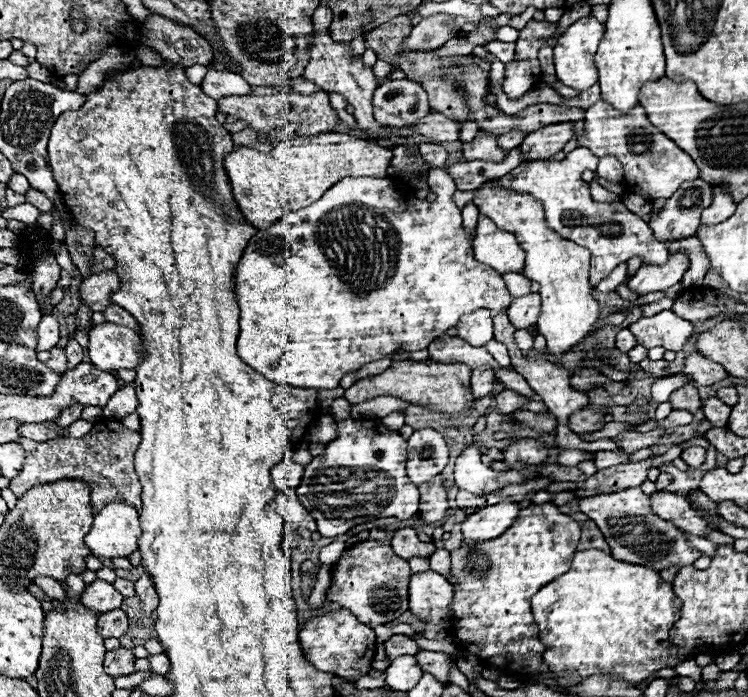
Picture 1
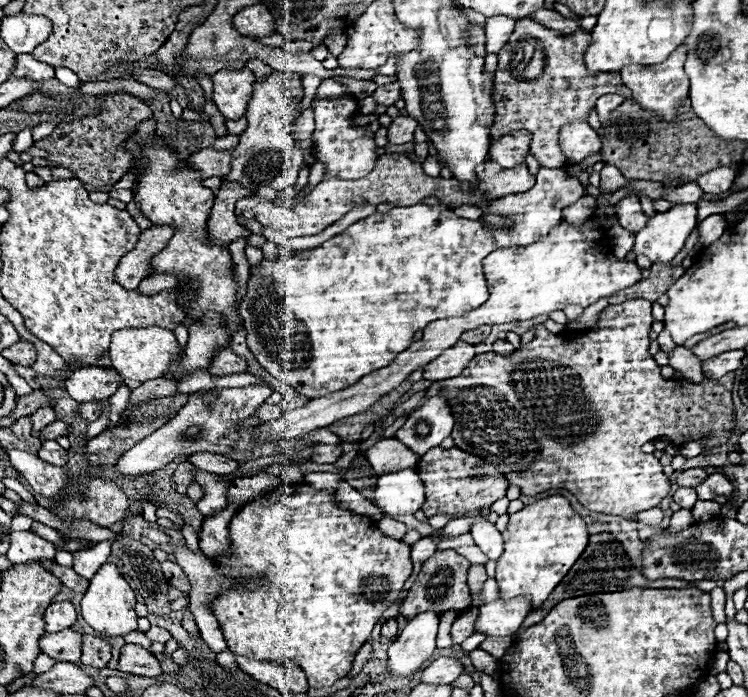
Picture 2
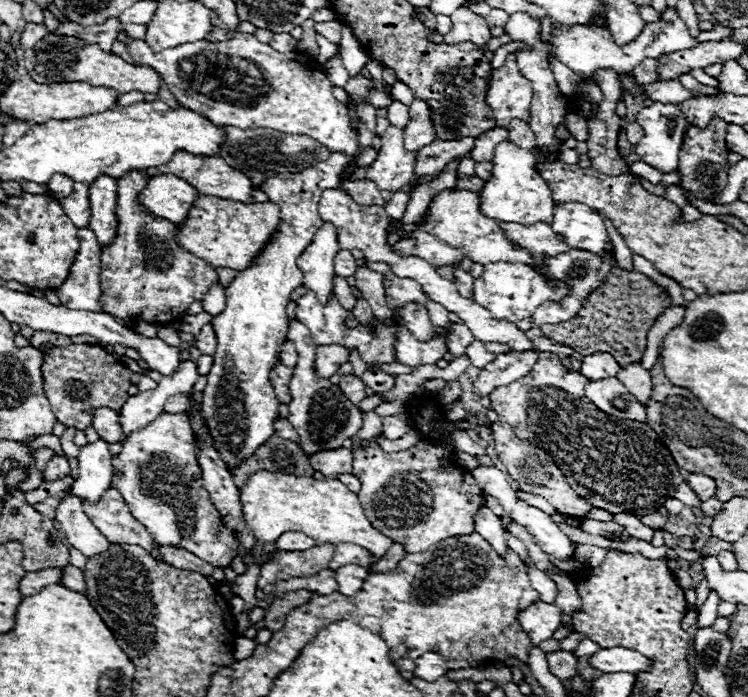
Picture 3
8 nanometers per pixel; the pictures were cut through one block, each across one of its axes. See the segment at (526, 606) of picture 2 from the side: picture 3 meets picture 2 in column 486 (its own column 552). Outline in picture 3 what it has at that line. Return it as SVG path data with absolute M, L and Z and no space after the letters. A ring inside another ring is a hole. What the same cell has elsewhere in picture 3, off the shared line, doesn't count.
M536 602L528 606L520 616L520 626L522 630L528 632L530 642L538 646L540 642L552 638L552 634L558 630L562 622L562 610L556 604L546 604L546 602Z

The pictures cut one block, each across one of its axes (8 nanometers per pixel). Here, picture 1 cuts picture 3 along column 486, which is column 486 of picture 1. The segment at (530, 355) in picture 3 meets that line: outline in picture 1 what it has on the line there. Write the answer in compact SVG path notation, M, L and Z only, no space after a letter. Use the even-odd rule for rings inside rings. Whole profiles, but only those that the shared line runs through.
M478 366L472 370L472 394L476 398L484 398L492 392L496 376L490 366Z

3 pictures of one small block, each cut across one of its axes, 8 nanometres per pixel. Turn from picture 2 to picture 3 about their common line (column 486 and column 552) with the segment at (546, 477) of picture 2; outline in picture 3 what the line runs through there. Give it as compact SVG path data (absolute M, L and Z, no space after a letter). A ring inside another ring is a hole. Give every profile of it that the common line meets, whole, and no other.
M544 352L540 354L538 364L528 376L524 376L522 380L514 380L508 386L494 388L494 392L490 392L490 402L498 418L510 424L518 436L550 454L554 464L558 464L558 468L566 476L570 488L584 496L588 504L592 504L594 508L604 508L610 514L654 514L658 508L664 506L668 498L674 498L674 492L684 482L678 464L674 462L668 448L662 444L660 436L646 422L614 420L612 416L606 416L598 408L590 406L590 400L584 394L586 384L586 376L576 370L568 370L554 352Z

